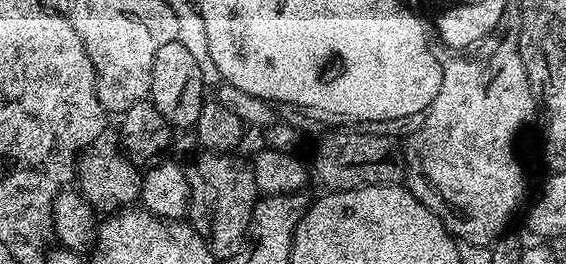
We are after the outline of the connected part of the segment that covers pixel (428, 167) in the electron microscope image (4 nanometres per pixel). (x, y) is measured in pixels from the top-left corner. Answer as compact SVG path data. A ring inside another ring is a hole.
M433 25L428 26L426 30L427 46L442 67L441 91L434 97L430 108L426 110L425 116L422 118L422 121L424 120L423 126L408 139L407 145L405 141L405 185L423 206L429 211L436 213L441 220L443 220L443 226L446 227L452 235L458 238L459 241L468 241L469 243L490 246L508 232L507 224L514 219L515 212L518 211L519 204L523 201L523 169L519 166L518 159L515 158L515 136L518 135L519 128L521 128L526 121L534 119L537 113L537 107L539 108L537 93L536 90L534 93L531 87L531 81L529 79L530 70L523 61L518 32L512 31L512 33L507 34L489 57L469 61L465 58L467 56L462 53L462 50L449 48L447 44L442 41L438 35L438 31L436 31Z

